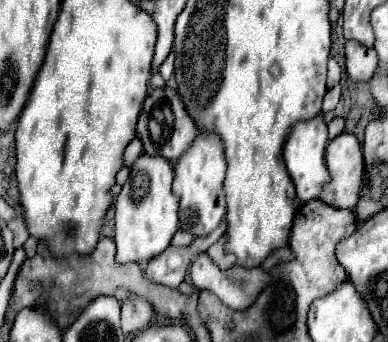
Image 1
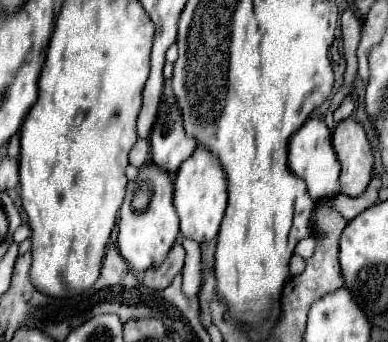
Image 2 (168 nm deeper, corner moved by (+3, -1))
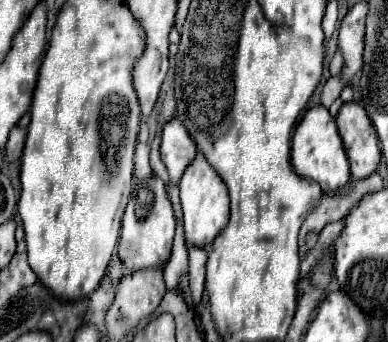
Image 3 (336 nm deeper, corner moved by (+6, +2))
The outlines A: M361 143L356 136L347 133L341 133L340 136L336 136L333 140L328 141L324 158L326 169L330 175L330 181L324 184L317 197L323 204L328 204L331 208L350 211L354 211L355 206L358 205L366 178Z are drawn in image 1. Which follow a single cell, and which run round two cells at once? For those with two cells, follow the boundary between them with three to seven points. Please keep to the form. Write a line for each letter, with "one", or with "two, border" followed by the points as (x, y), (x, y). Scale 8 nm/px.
A: one

